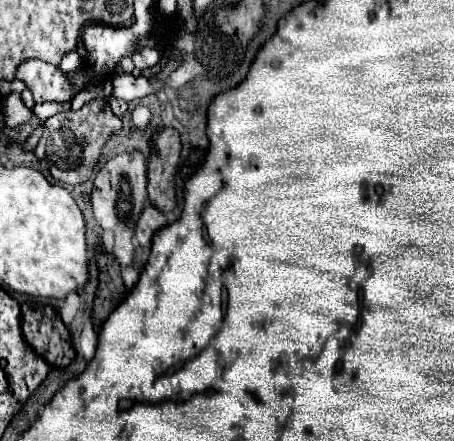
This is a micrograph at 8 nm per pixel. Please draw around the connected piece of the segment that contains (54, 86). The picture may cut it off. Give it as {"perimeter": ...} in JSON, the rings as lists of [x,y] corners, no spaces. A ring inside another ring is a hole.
{"perimeter":[[[31,59],[19,65],[17,79],[23,79],[27,83],[27,89],[33,93],[35,103],[45,103],[45,101],[63,103],[73,99],[77,93],[67,73],[39,59]]]}

